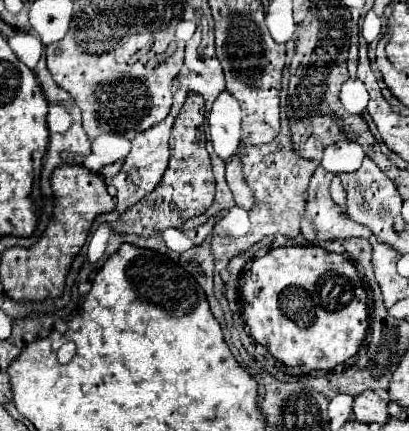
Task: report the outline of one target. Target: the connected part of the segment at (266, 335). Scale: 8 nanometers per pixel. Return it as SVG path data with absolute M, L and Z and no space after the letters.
M317 245L269 249L263 257L251 261L251 269L245 273L243 295L243 311L251 337L289 367L301 367L305 371L331 371L351 359L365 341L369 325L367 293L355 265L345 255L325 251Z

